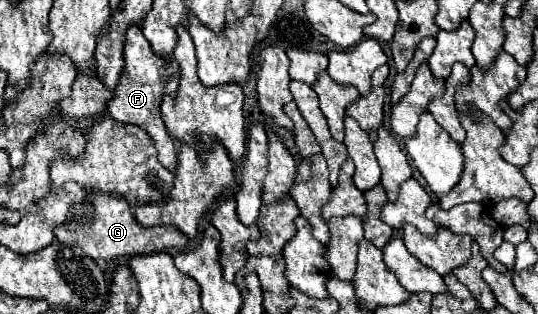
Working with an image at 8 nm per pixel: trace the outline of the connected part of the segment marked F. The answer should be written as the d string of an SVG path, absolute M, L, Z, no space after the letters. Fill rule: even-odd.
M129 24L127 32L125 32L125 46L123 46L123 72L119 78L119 84L113 92L113 98L107 102L105 112L119 120L119 122L129 122L129 124L137 124L147 128L149 136L155 140L155 146L159 150L159 162L175 172L177 168L177 148L175 142L171 140L171 136L167 134L167 128L163 124L161 118L161 98L163 94L175 94L177 92L177 60L171 56L167 60L163 60L163 56L157 56L153 52L153 48L147 44L147 40L143 40L141 28L137 24Z

